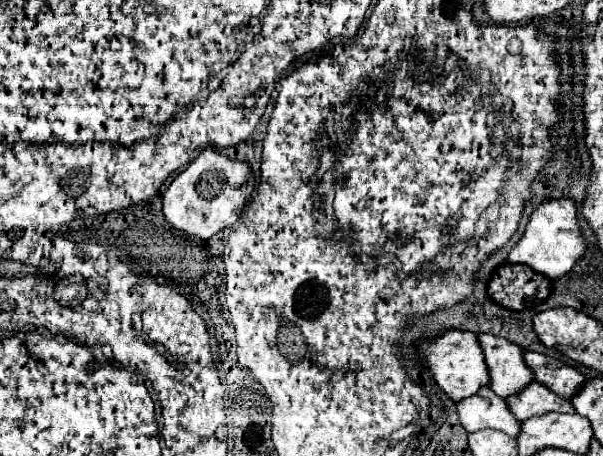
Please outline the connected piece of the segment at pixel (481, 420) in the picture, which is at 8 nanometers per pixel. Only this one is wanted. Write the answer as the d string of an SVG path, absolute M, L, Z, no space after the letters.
M483 386L477 394L463 398L455 406L459 414L459 422L467 432L475 432L481 428L493 428L505 432L509 436L517 436L519 420L509 412L503 398L491 392L491 388Z

